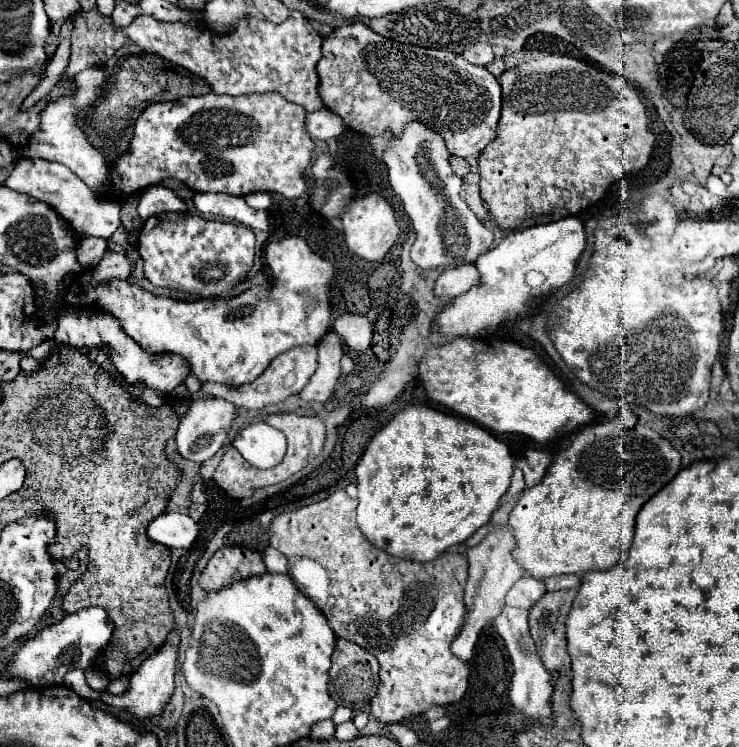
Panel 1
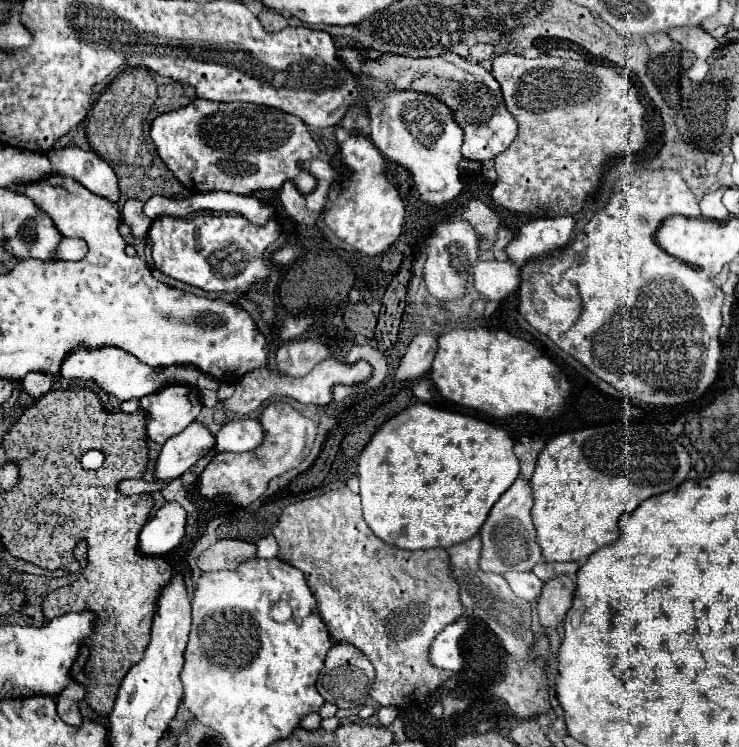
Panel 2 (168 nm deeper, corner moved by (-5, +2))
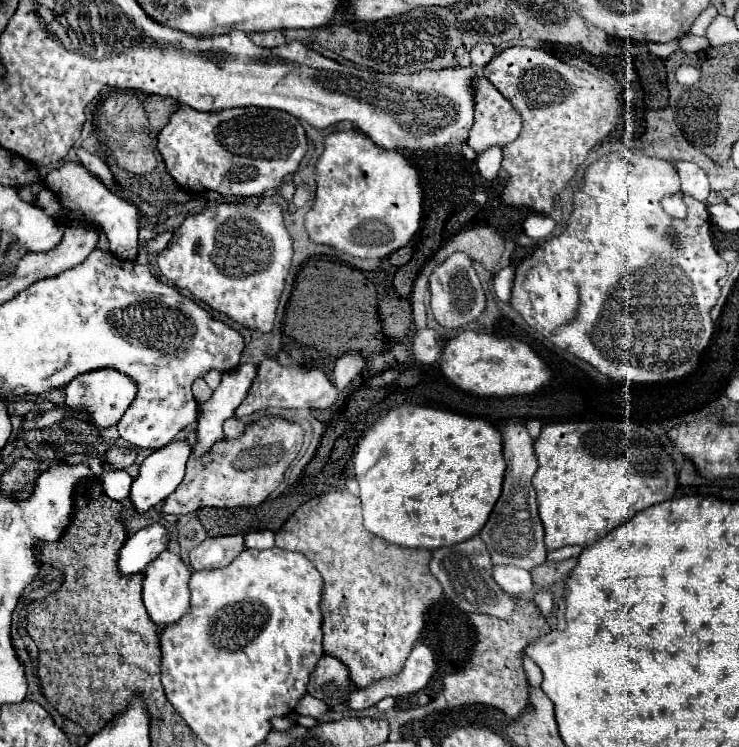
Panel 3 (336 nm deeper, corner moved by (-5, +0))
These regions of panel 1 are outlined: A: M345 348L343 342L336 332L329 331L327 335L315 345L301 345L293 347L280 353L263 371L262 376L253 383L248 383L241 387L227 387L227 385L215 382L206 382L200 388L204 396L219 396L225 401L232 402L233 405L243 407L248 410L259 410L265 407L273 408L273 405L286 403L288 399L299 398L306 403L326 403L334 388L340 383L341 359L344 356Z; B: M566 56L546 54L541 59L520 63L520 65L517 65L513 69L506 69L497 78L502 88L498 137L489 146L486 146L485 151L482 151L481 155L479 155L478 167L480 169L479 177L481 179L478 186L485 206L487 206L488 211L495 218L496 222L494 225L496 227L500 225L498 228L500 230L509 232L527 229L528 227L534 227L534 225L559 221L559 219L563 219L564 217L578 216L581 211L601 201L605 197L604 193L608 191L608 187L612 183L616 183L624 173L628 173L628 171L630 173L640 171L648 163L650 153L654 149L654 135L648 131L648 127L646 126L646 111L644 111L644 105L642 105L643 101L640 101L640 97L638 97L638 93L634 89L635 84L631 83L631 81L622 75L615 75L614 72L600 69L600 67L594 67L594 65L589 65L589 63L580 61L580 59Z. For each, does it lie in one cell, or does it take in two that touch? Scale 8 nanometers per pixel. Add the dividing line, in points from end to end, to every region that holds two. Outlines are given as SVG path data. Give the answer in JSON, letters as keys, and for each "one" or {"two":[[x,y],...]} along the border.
{"A":{"two":[[317,346],[317,366],[296,397]]},"B":"one"}

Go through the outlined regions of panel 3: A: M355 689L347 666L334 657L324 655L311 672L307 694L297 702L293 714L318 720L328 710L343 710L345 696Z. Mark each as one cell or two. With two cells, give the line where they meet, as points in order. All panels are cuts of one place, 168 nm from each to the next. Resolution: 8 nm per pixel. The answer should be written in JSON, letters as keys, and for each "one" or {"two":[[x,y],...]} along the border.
{"A":{"two":[[307,693],[322,700],[329,709]]}}

